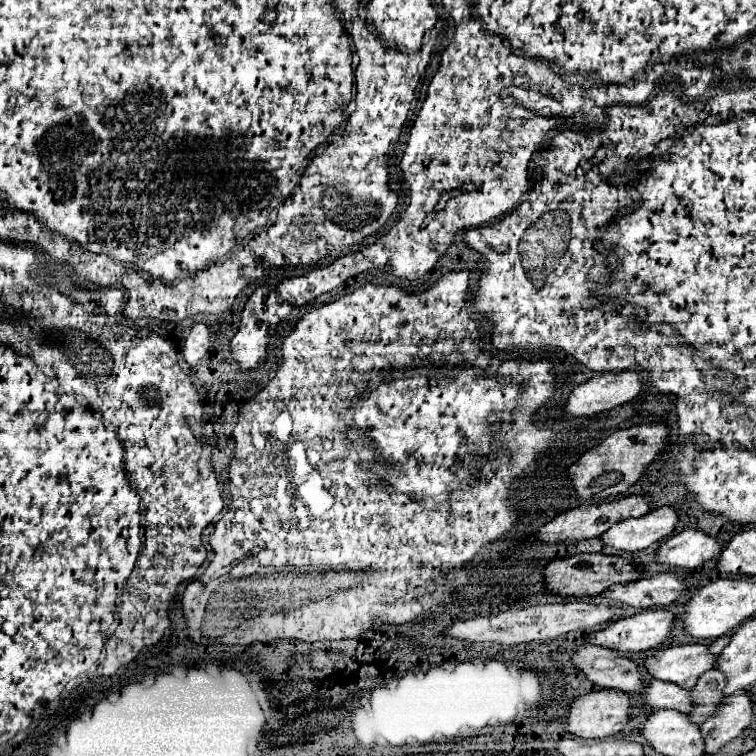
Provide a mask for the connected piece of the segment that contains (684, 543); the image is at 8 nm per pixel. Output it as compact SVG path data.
M685 529L669 537L657 551L659 563L683 569L697 569L709 559L717 559L723 553L723 543L719 537L705 535L701 529Z

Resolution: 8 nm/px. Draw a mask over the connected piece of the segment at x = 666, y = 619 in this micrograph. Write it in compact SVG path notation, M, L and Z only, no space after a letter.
M645 609L631 617L617 619L603 631L593 633L593 645L617 649L623 653L649 651L665 643L673 633L675 615L669 609Z

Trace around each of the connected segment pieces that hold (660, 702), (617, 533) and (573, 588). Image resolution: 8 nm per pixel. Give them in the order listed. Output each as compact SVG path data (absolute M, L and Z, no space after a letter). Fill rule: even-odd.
M651 679L645 689L645 707L649 709L677 709L681 713L689 713L695 709L691 699L691 689L683 689L677 683L663 683L659 679Z
M667 505L653 509L643 517L623 519L615 523L609 531L601 535L601 539L615 549L639 551L669 537L675 531L677 523L679 523L677 509L673 505Z
M579 553L573 557L565 557L565 559L555 559L551 561L543 575L545 575L545 583L547 589L559 595L573 595L573 597L583 597L583 595L599 595L605 589L609 589L611 585L625 585L625 583L633 583L637 581L643 571L635 571L635 573L627 573L625 569L627 559L621 555L605 555L605 553Z

